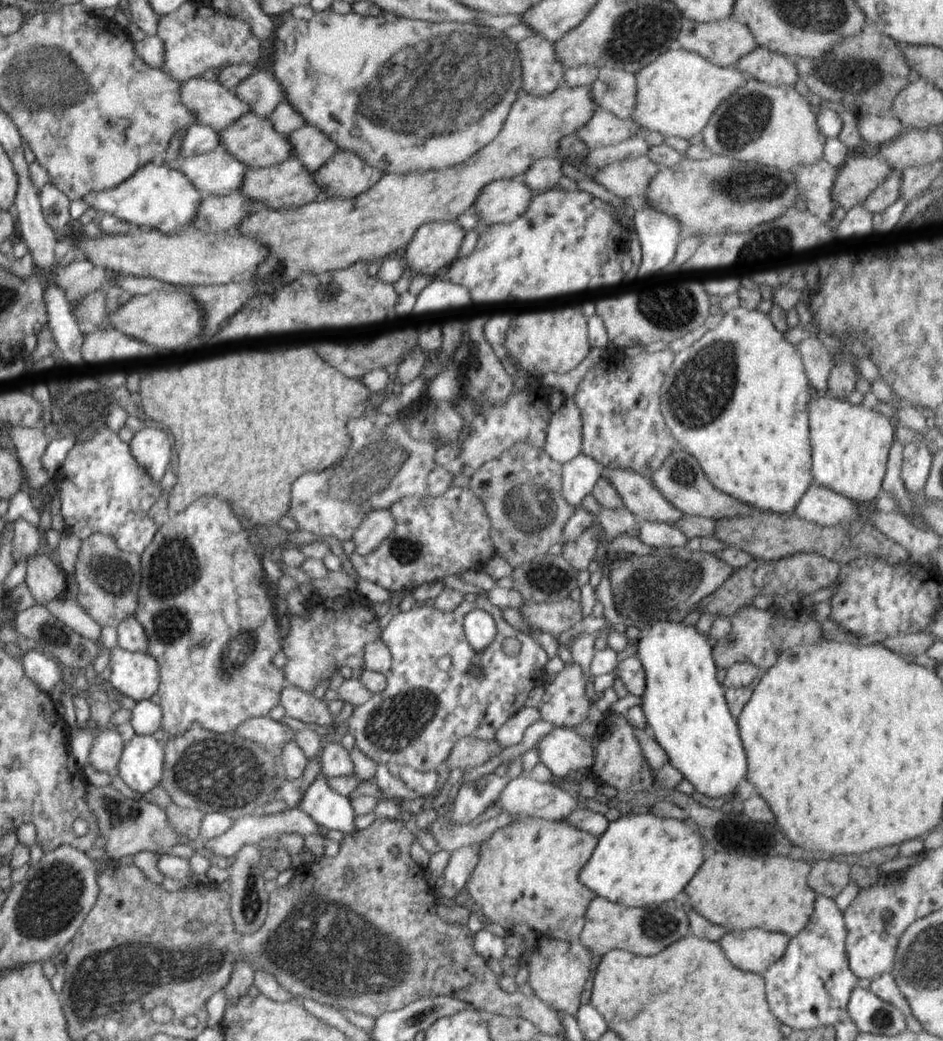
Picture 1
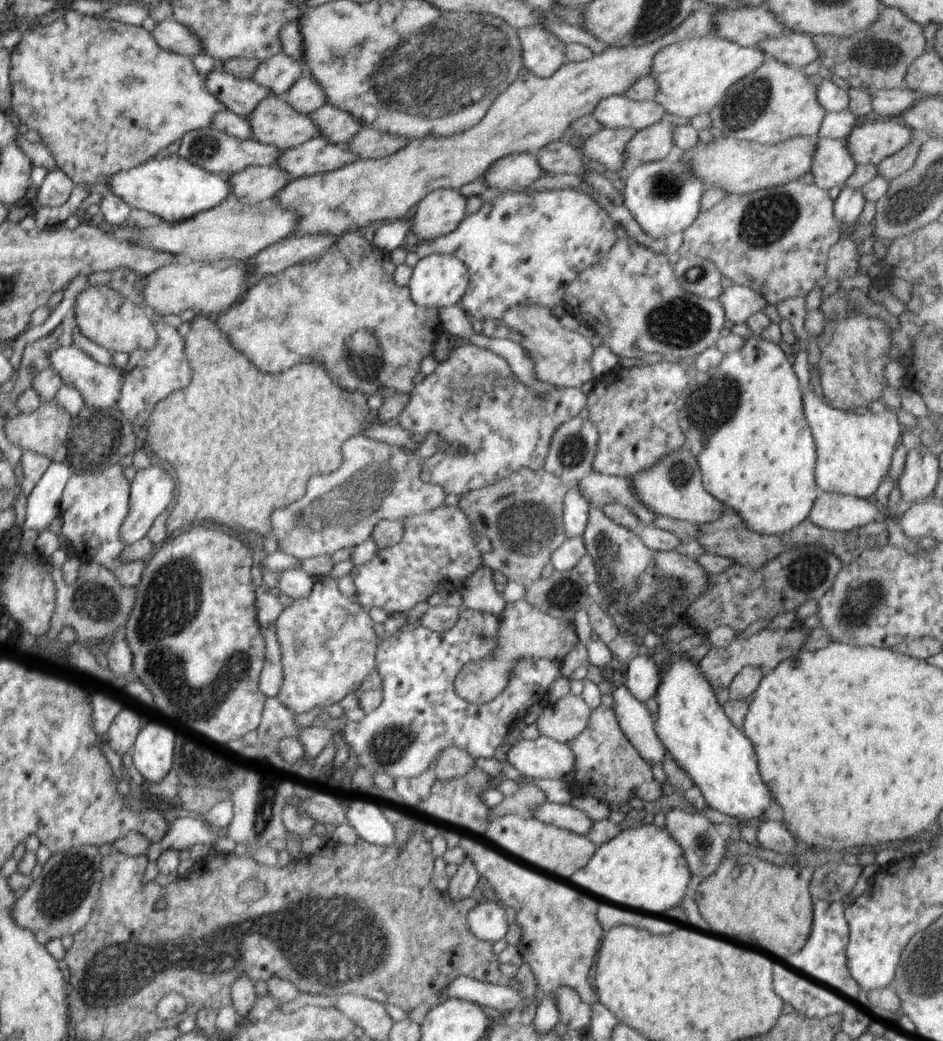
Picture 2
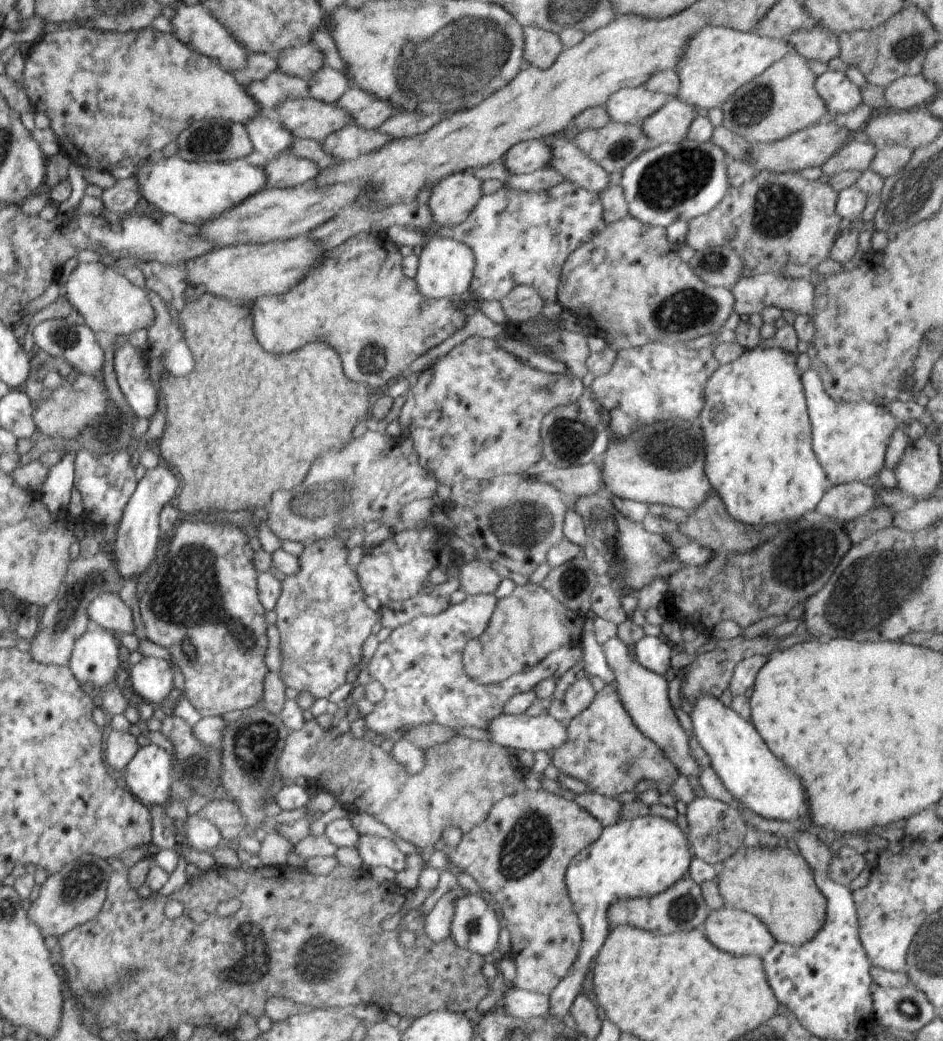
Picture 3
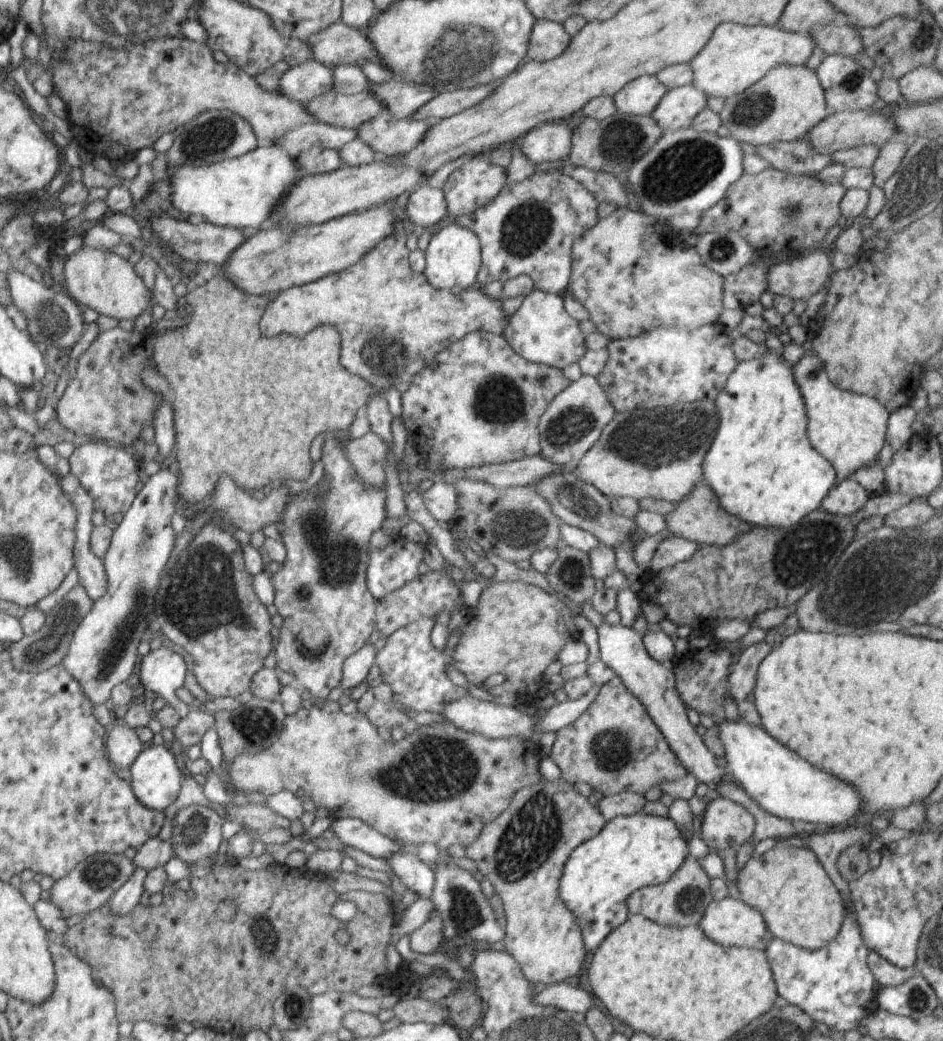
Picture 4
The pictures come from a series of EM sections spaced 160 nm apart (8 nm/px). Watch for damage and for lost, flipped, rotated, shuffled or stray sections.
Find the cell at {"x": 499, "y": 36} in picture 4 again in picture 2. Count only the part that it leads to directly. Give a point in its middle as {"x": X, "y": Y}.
{"x": 360, "y": 54}

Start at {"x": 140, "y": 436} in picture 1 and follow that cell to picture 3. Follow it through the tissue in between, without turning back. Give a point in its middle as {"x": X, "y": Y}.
{"x": 139, "y": 535}

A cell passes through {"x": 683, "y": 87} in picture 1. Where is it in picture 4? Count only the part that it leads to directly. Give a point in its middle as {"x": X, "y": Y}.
{"x": 739, "y": 56}

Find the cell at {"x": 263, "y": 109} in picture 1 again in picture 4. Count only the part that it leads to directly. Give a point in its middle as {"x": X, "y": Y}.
{"x": 339, "y": 45}

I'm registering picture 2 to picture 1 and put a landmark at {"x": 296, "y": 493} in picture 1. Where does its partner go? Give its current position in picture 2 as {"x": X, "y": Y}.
{"x": 296, "y": 518}

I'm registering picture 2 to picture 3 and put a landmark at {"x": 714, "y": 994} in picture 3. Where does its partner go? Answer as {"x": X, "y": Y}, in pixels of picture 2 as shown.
{"x": 719, "y": 982}

